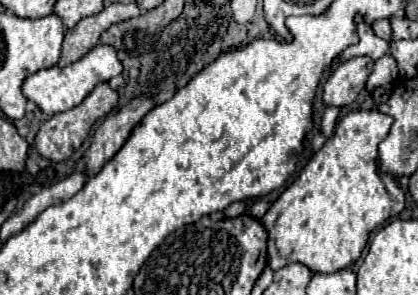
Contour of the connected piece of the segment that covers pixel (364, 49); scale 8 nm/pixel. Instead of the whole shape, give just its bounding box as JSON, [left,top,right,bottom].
[339,18,391,62]

